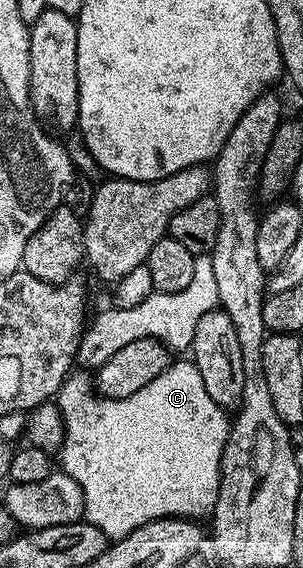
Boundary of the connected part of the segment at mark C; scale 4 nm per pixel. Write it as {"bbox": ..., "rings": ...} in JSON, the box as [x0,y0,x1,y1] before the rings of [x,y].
{"bbox":[56,359,232,541],"rings":[[[175,359],[160,378],[136,390],[136,394],[119,400],[107,400],[97,395],[91,384],[91,373],[81,371],[75,371],[65,380],[56,403],[66,427],[60,449],[60,468],[75,480],[84,494],[85,523],[96,526],[111,541],[116,541],[165,516],[209,517],[216,506],[222,481],[222,455],[230,437],[232,420],[227,409],[212,402],[193,359]]]}

